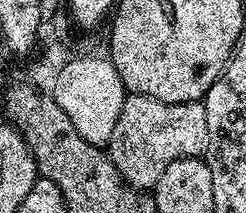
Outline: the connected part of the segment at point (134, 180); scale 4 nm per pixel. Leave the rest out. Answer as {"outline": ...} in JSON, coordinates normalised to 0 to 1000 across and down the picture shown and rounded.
{"outline":[[[524,437],[500,474],[459,657],[435,681],[435,723],[524,873],[618,887],[695,756],[829,732],[846,676],[829,479],[683,484]]]}

